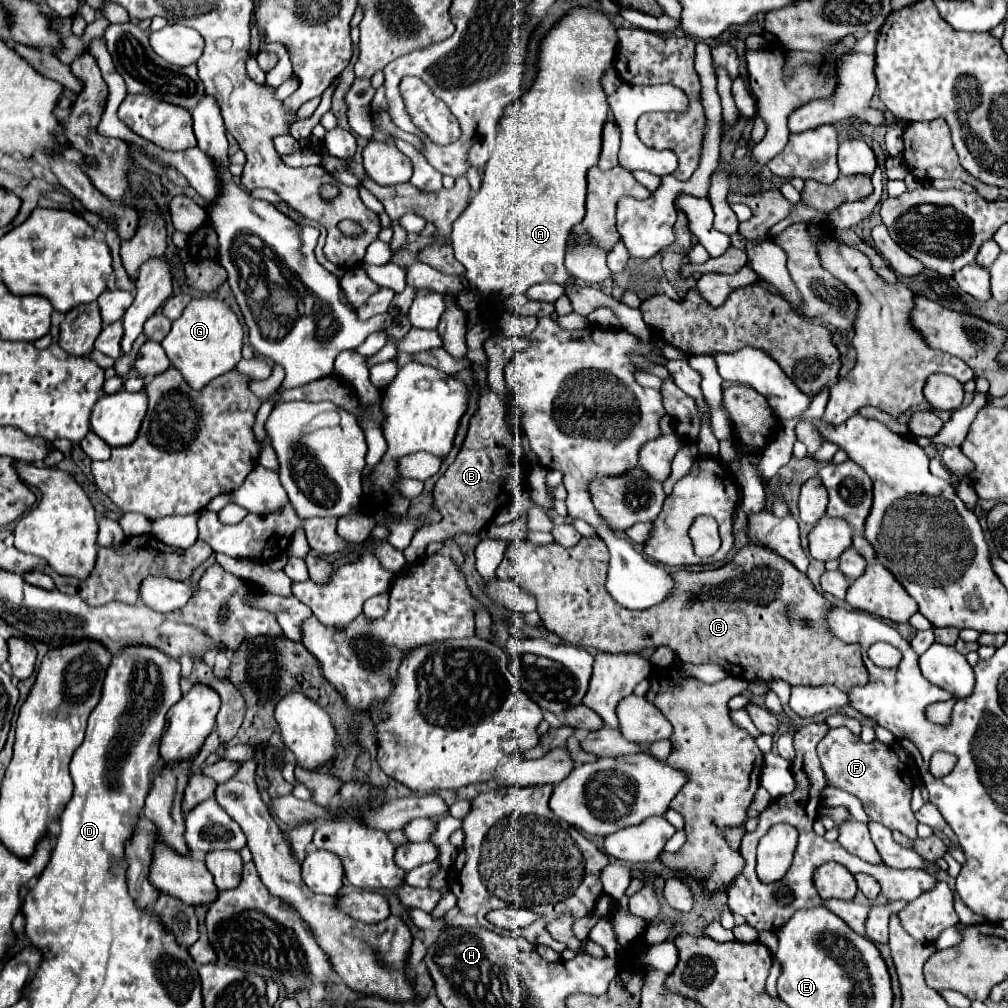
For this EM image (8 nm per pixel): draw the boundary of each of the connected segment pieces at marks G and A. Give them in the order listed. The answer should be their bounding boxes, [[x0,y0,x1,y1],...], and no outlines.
[[161,298,243,390],[453,8,619,296]]

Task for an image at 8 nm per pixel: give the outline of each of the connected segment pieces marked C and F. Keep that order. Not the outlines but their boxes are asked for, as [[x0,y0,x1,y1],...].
[[495,538,869,692],[817,728,917,838]]

